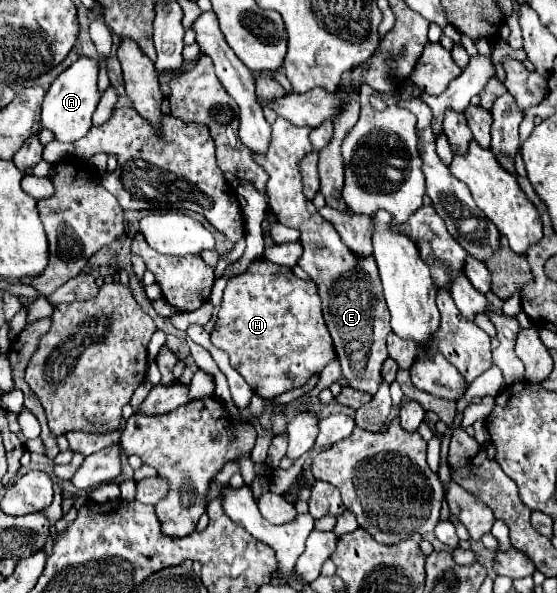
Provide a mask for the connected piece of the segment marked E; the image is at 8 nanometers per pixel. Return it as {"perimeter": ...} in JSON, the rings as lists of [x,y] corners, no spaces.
{"perimeter":[[[278,117],[272,125],[272,141],[268,153],[264,157],[256,155],[254,159],[270,175],[266,183],[266,193],[272,213],[278,217],[282,225],[300,231],[302,255],[298,259],[298,265],[318,285],[322,313],[334,339],[336,355],[342,365],[342,375],[350,381],[350,387],[374,395],[378,385],[382,383],[382,363],[388,359],[386,337],[392,333],[392,327],[388,323],[388,307],[384,303],[380,275],[376,271],[376,261],[372,259],[372,255],[352,255],[352,251],[344,247],[340,235],[336,235],[334,227],[328,221],[324,221],[324,217],[320,217],[312,201],[308,201],[302,195],[298,161],[313,150],[309,134],[310,127],[296,127],[286,119]]]}

